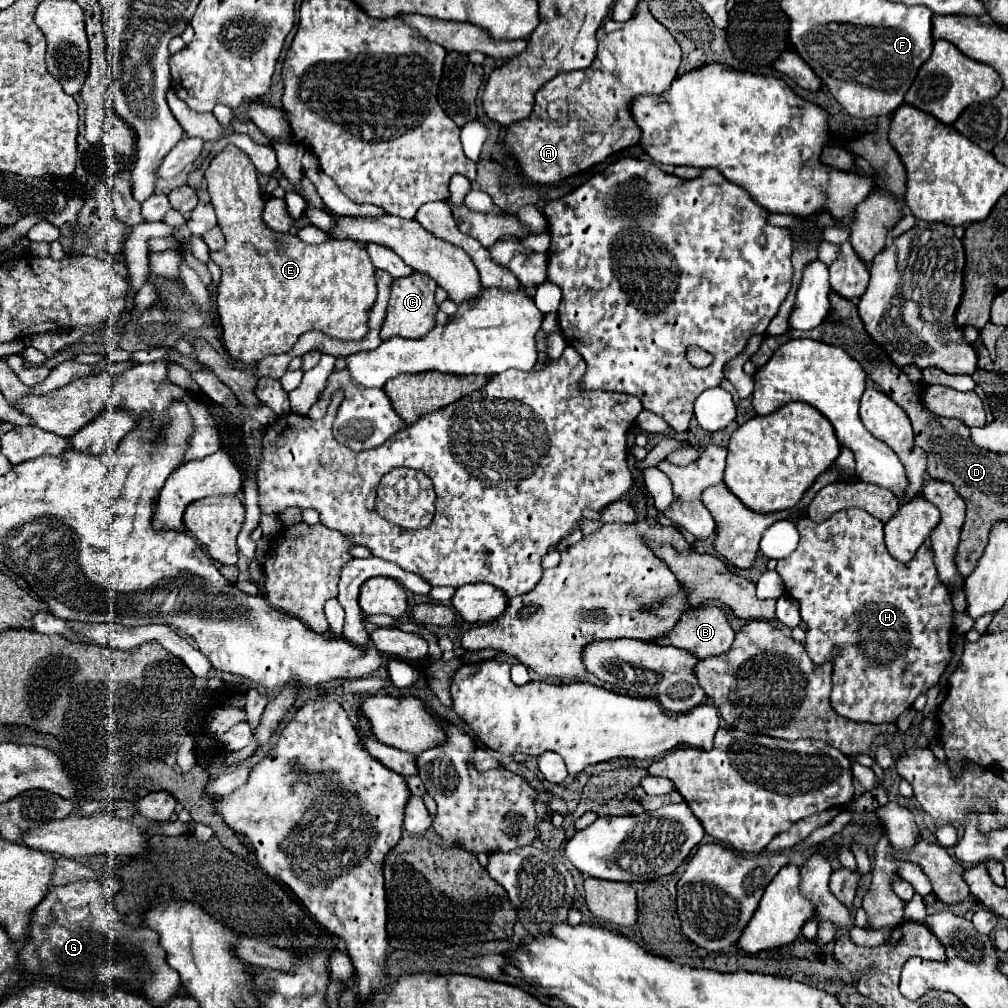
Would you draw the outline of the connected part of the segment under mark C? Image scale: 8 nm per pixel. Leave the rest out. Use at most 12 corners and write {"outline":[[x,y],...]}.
{"outline":[[393,280],[381,340],[421,338],[435,326],[435,282]]}

